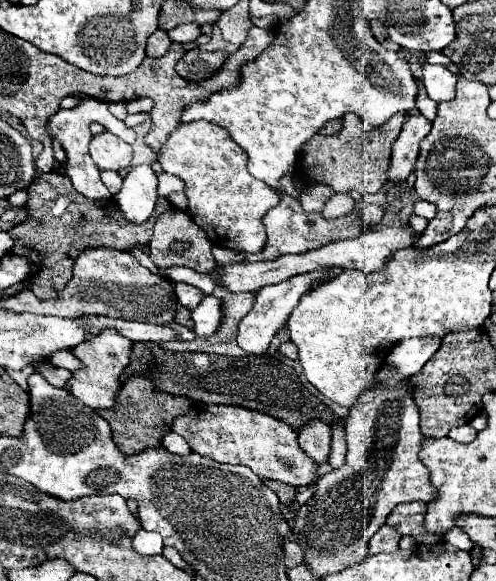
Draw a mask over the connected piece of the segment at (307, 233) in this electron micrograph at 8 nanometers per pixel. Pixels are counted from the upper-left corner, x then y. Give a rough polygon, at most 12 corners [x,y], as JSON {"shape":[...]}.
{"shape":[[281,193],[263,215],[267,245],[245,255],[267,261],[307,253],[363,233],[363,197],[327,221]]}

